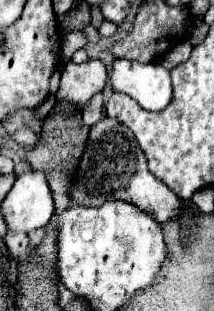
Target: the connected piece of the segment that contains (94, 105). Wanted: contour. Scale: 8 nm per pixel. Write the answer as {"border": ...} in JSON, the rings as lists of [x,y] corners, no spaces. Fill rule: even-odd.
{"border":[[[95,94],[83,108],[83,122],[87,126],[93,126],[99,118],[103,118],[103,96]]]}

